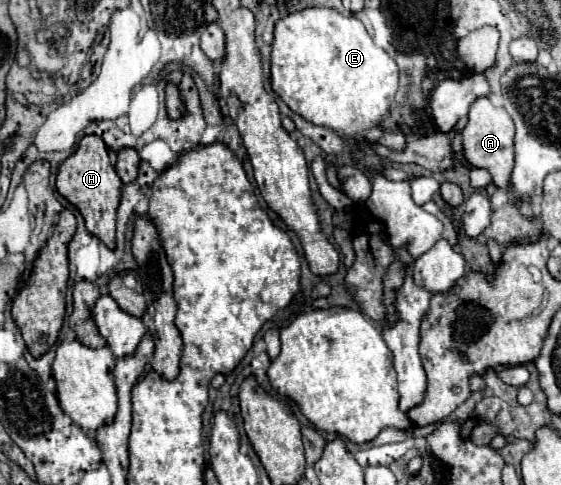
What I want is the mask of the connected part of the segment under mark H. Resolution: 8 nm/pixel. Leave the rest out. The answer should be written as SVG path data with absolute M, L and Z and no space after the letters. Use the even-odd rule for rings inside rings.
M85 135L79 141L77 151L61 163L55 185L57 191L81 211L87 231L109 249L115 249L115 215L121 201L123 181L119 179L115 167L109 161L109 151L103 139L97 135Z

